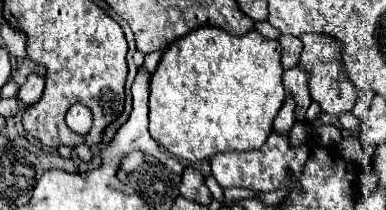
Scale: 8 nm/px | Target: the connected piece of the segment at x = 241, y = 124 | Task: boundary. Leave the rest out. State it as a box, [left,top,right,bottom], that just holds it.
[150,27,284,163]

